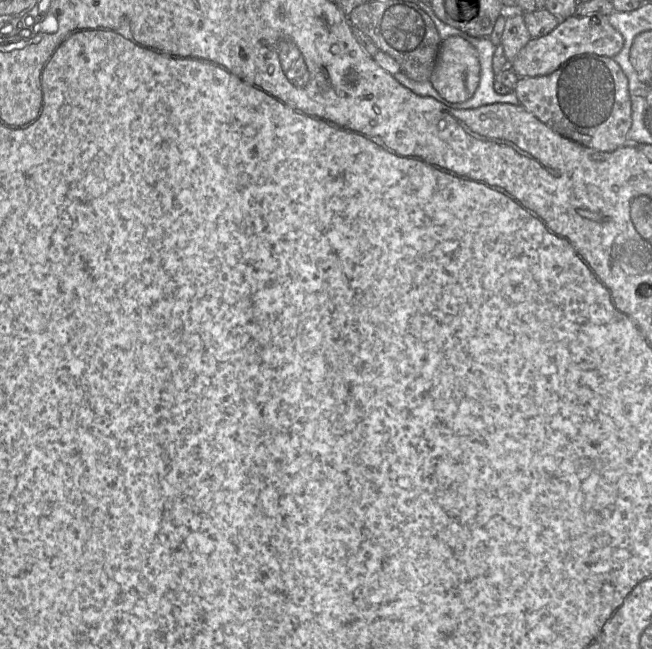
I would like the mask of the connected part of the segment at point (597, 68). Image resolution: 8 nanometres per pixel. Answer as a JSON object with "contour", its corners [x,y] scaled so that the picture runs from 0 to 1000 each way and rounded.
{"contour":[[[882,85],[840,116],[796,119],[788,143],[798,162],[848,202],[893,225],[937,234],[963,222],[969,162],[963,120],[939,89]]]}

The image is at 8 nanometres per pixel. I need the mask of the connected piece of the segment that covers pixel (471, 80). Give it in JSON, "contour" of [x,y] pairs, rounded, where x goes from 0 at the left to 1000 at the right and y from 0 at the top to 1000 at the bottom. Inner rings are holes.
{"contour":[[[706,55],[678,63],[660,126],[686,156],[713,157],[729,145],[738,102],[729,72]]]}

